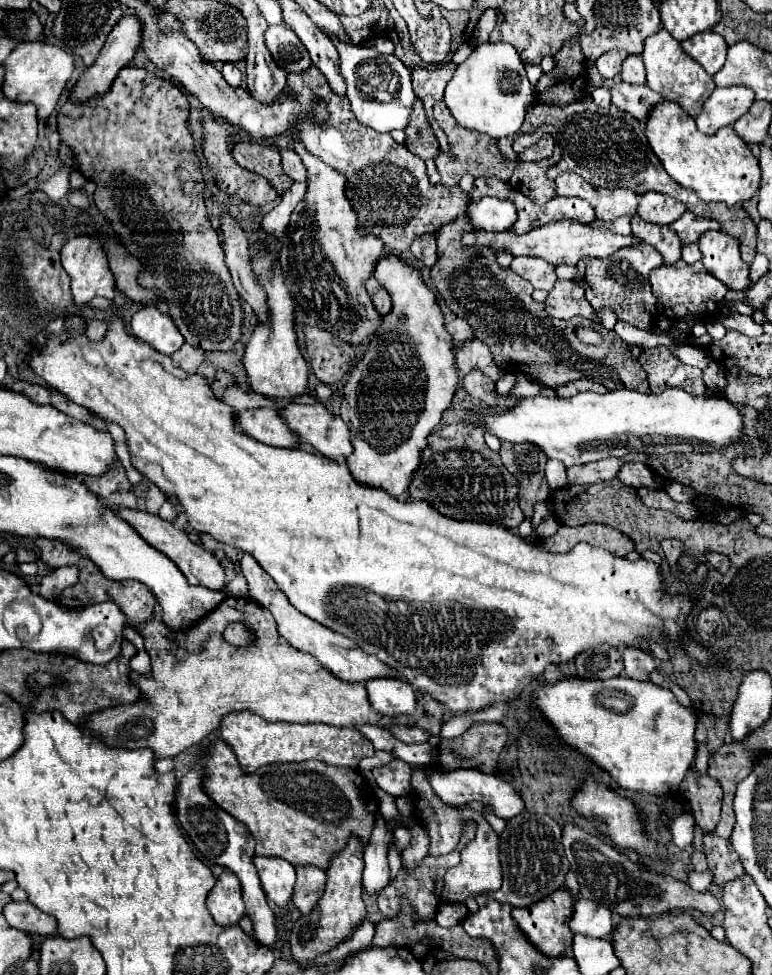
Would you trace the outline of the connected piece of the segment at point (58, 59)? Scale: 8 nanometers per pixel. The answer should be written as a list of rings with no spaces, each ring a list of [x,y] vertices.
[[[20,43],[12,49],[12,53],[6,57],[4,65],[4,95],[10,101],[18,103],[34,103],[38,107],[38,117],[46,119],[52,115],[52,111],[58,105],[58,99],[68,83],[68,79],[74,73],[74,59],[60,47],[54,47],[50,43]]]

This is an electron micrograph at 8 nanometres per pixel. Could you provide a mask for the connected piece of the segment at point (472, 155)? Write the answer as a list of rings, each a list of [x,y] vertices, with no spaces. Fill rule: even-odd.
[[[438,101],[438,103],[434,105],[434,119],[436,119],[438,125],[444,129],[446,137],[448,137],[448,143],[450,143],[450,149],[452,149],[452,155],[444,155],[444,153],[440,151],[438,157],[436,157],[436,169],[438,169],[438,173],[440,173],[444,185],[456,185],[464,173],[470,173],[470,175],[474,175],[474,177],[480,177],[480,175],[492,177],[492,175],[496,175],[496,177],[502,179],[502,181],[508,181],[508,179],[510,179],[510,175],[512,175],[512,171],[514,171],[514,167],[516,167],[518,161],[504,159],[504,157],[500,155],[498,147],[496,147],[496,139],[460,127],[460,125],[454,121],[452,113],[448,111],[448,107],[446,107],[442,101]]]

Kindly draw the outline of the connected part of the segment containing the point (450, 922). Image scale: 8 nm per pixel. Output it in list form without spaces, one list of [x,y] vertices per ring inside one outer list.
[[[442,901],[440,907],[438,907],[438,913],[436,913],[436,923],[440,927],[446,927],[446,929],[452,929],[456,925],[460,925],[466,917],[468,909],[464,903],[448,903],[448,901]]]

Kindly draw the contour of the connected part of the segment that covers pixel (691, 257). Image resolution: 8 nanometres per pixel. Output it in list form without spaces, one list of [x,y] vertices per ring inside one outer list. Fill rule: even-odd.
[[[698,243],[686,245],[686,247],[682,249],[682,259],[684,259],[686,263],[696,263],[696,261],[700,261],[700,259],[702,259],[702,253],[700,253],[700,249],[698,249]]]

